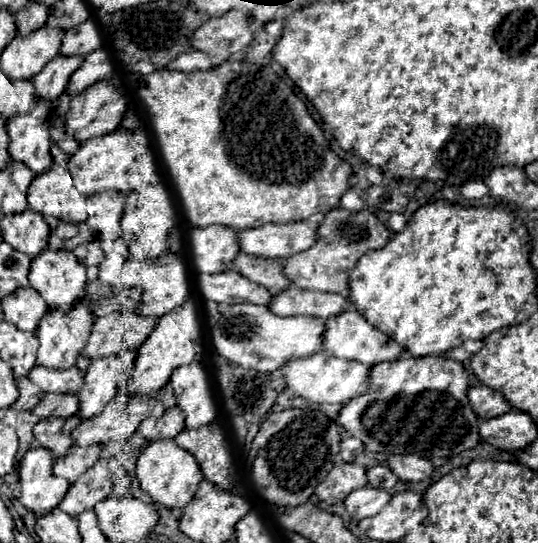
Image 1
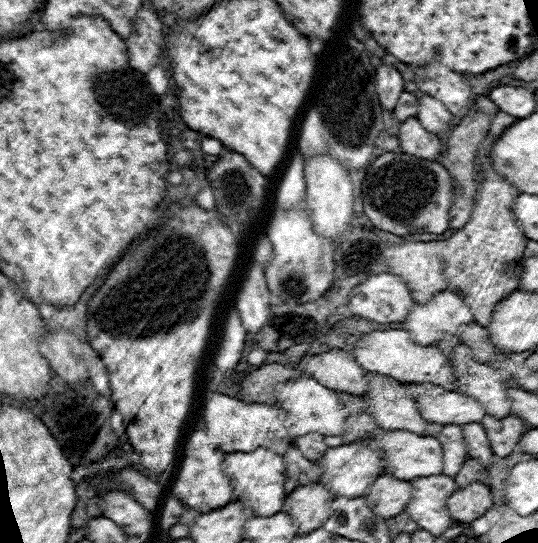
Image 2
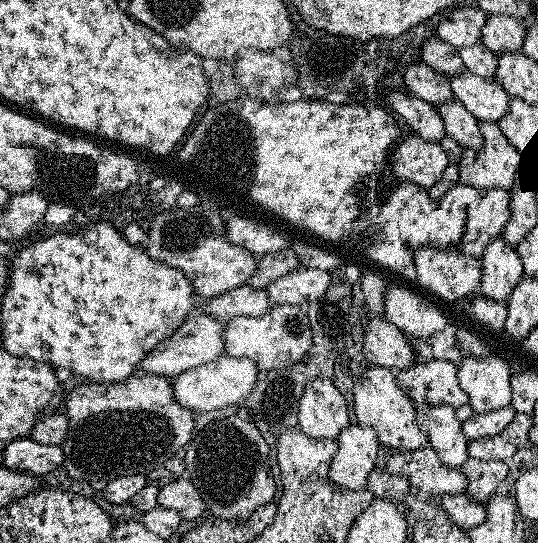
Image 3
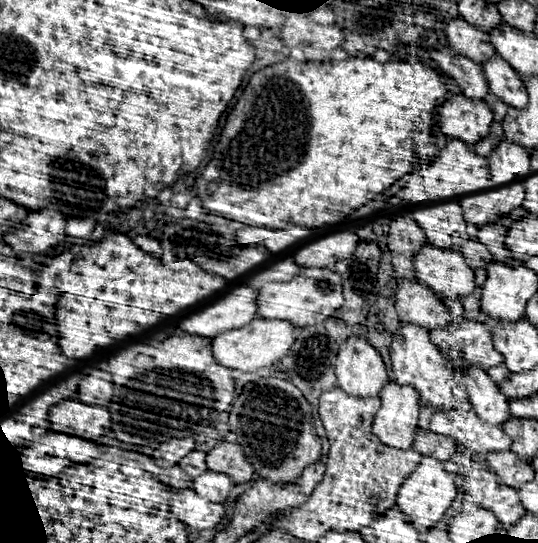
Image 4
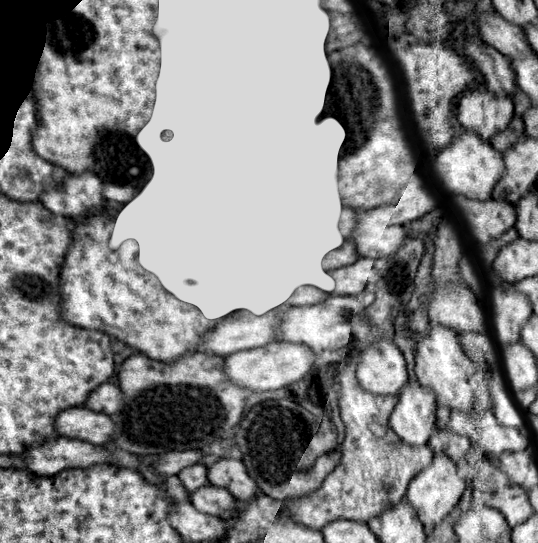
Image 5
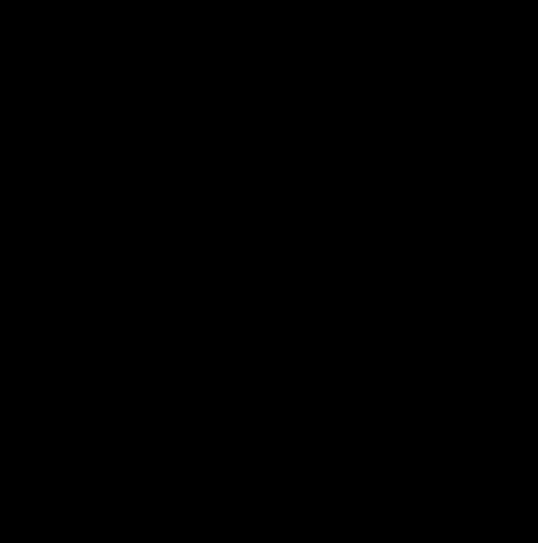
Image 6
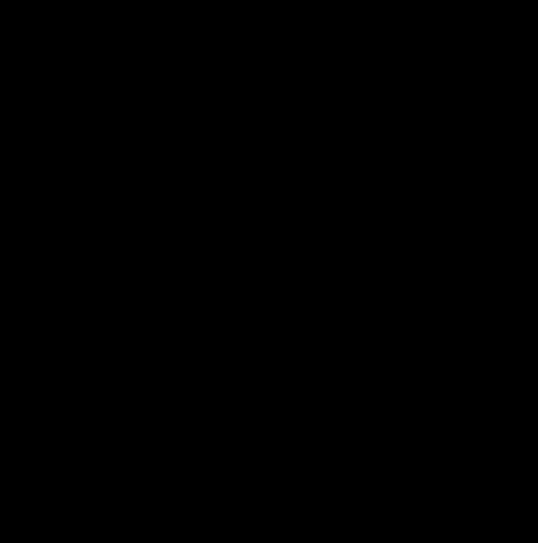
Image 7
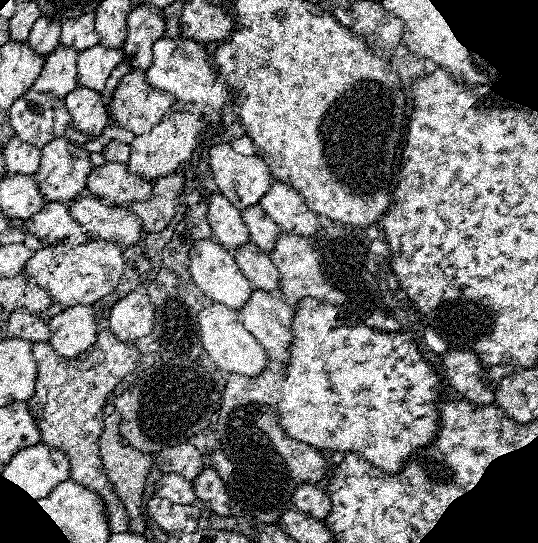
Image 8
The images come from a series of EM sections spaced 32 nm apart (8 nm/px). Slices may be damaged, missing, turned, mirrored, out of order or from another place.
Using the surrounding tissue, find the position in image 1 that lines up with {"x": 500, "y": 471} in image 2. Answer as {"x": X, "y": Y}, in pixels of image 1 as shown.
{"x": 18, "y": 423}

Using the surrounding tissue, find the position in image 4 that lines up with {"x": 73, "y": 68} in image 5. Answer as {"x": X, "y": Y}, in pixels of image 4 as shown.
{"x": 22, "y": 94}

